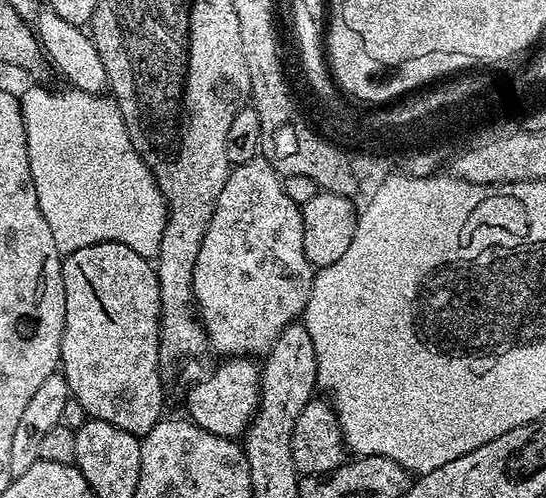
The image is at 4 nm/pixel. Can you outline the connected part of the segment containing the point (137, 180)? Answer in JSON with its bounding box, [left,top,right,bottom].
[21,87,167,260]

